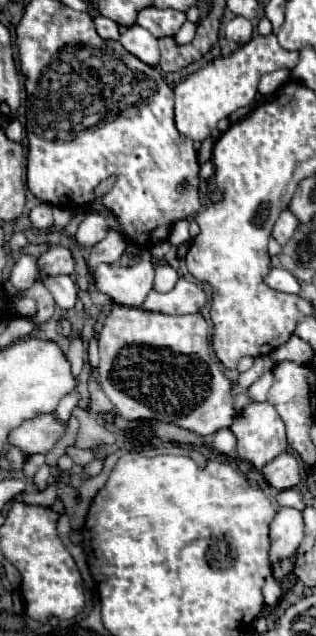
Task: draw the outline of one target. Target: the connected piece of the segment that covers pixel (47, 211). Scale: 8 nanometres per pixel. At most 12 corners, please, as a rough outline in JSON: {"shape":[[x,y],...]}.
{"shape":[[42,202],[29,218],[35,229],[53,226],[53,206]]}

